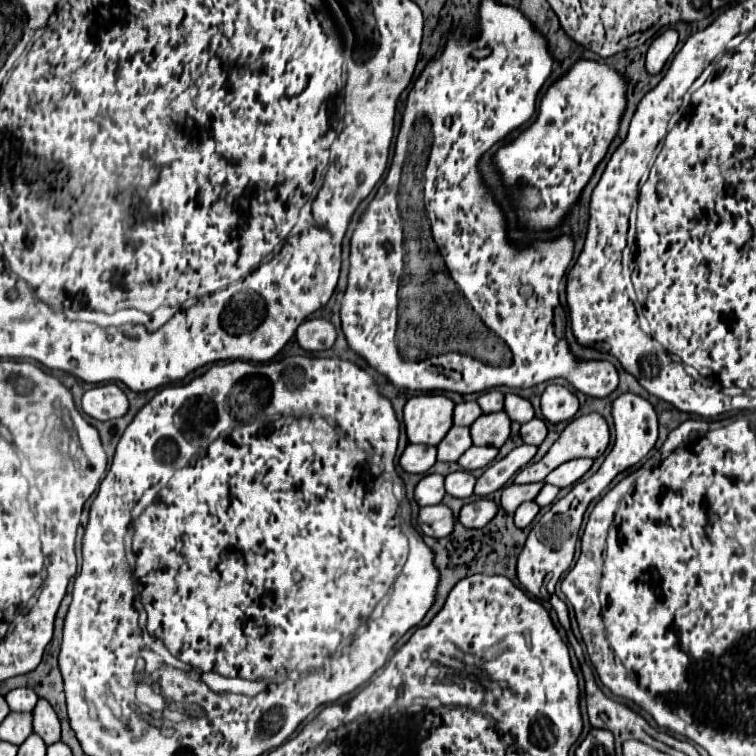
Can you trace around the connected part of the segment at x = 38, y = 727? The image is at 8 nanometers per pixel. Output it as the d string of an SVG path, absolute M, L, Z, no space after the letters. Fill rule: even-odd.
M38 699L36 711L34 711L34 731L44 739L46 745L60 741L60 721L56 711L46 699Z

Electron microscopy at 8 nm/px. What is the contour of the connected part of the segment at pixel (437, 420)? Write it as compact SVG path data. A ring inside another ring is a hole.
M416 395L404 407L404 425L410 443L438 445L450 431L454 401L444 395Z

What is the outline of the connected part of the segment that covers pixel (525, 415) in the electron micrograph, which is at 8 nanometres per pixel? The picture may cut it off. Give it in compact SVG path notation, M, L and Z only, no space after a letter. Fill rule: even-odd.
M506 393L506 407L504 407L510 415L512 421L518 423L528 423L534 417L534 407L528 399L514 395L514 393Z

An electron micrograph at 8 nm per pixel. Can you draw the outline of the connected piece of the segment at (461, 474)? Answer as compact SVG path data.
M454 471L446 475L446 493L452 497L468 499L474 495L476 477L470 471Z

